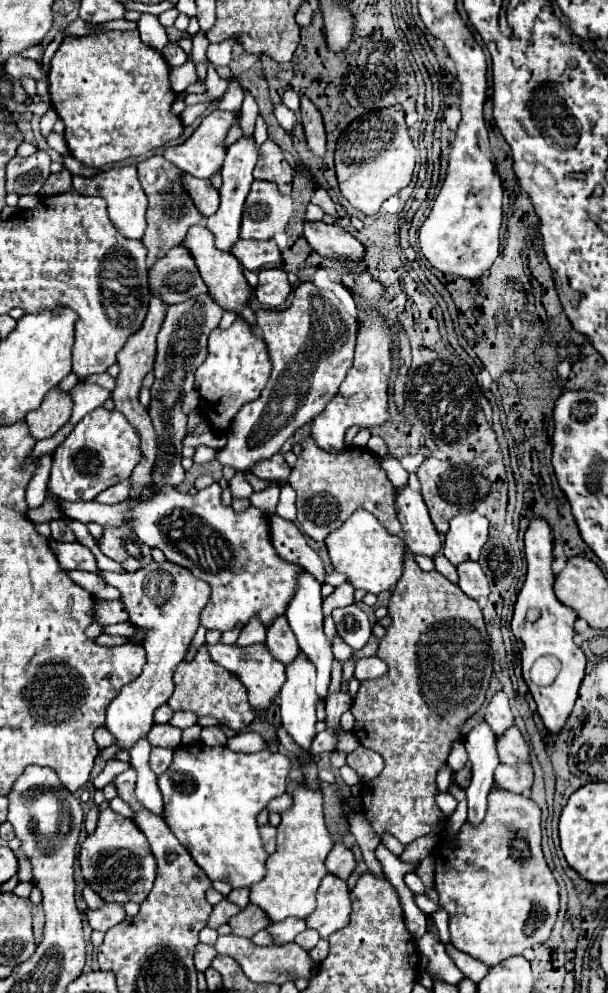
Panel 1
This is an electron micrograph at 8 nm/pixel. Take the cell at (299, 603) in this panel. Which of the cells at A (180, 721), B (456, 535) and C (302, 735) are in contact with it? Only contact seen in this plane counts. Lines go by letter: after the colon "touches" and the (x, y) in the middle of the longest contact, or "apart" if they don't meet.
A: apart
B: apart
C: touches (315, 671)

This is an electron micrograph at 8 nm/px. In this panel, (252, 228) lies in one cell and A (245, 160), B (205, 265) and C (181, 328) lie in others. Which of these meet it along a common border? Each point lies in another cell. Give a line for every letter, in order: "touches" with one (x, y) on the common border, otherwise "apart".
A: touches (242, 209)
B: apart
C: apart

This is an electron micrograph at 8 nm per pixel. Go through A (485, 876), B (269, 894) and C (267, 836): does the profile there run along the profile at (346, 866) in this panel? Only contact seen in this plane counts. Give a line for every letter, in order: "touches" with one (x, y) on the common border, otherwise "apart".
A: apart
B: touches (326, 857)
C: apart

